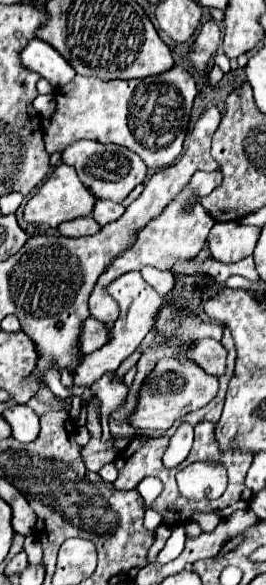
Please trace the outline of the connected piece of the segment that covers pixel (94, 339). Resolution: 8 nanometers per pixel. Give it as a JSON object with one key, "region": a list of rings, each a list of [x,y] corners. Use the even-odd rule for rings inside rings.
{"region":[[[87,317],[87,321],[83,321],[83,337],[79,337],[79,353],[87,355],[101,349],[107,337],[109,337],[107,327],[101,321]]]}

